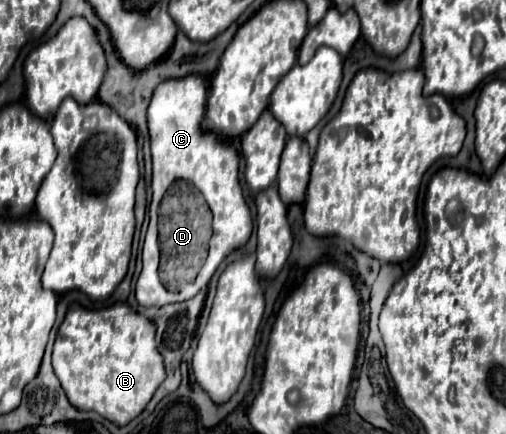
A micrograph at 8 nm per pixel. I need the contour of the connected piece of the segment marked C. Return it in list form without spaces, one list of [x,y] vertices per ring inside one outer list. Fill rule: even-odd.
[[[187,74],[183,78],[167,78],[159,82],[153,90],[153,96],[147,106],[147,126],[151,138],[151,158],[153,158],[153,178],[151,190],[153,198],[148,207],[150,216],[147,233],[142,250],[142,270],[137,280],[137,302],[141,306],[155,306],[161,308],[171,302],[183,302],[193,298],[201,288],[207,286],[217,266],[223,258],[237,246],[245,244],[251,236],[251,214],[243,200],[241,186],[239,186],[239,152],[235,146],[219,140],[217,136],[207,136],[203,132],[203,108],[207,102],[207,82],[201,74]],[[175,180],[189,180],[193,182],[201,194],[205,196],[211,212],[213,212],[213,236],[209,246],[209,256],[193,284],[185,290],[173,294],[163,288],[159,278],[160,248],[157,244],[157,206],[165,196],[167,188]]]

